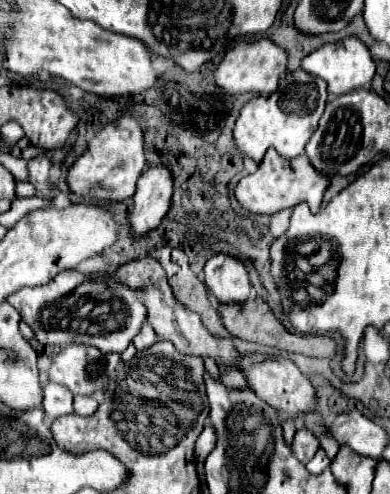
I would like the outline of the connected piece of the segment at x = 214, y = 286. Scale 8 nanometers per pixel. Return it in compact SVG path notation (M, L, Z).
M214 255L206 263L204 285L218 303L244 303L250 295L250 281L244 263L228 255Z

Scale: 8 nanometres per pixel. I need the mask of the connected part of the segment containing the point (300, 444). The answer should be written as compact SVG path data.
M306 429L296 431L294 441L292 441L292 445L290 445L292 455L294 455L298 461L302 461L302 465L306 465L306 463L314 457L314 453L318 451L318 447L320 447L320 441L316 439L314 433L310 433L310 431L306 431Z

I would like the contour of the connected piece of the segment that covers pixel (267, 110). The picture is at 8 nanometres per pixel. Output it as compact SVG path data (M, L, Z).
M302 69L288 73L280 81L278 89L270 93L270 97L256 97L242 107L232 133L236 149L242 155L254 159L256 163L262 161L268 147L274 147L278 155L286 159L304 155L304 145L312 137L314 129L318 127L318 119L324 113L326 99L328 99L328 93L322 81L316 81L316 77L302 73Z

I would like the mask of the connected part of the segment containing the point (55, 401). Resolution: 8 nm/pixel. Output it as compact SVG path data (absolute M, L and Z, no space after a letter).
M46 381L42 385L42 397L42 409L50 421L72 413L72 393L66 393L60 385L50 385L50 381Z

